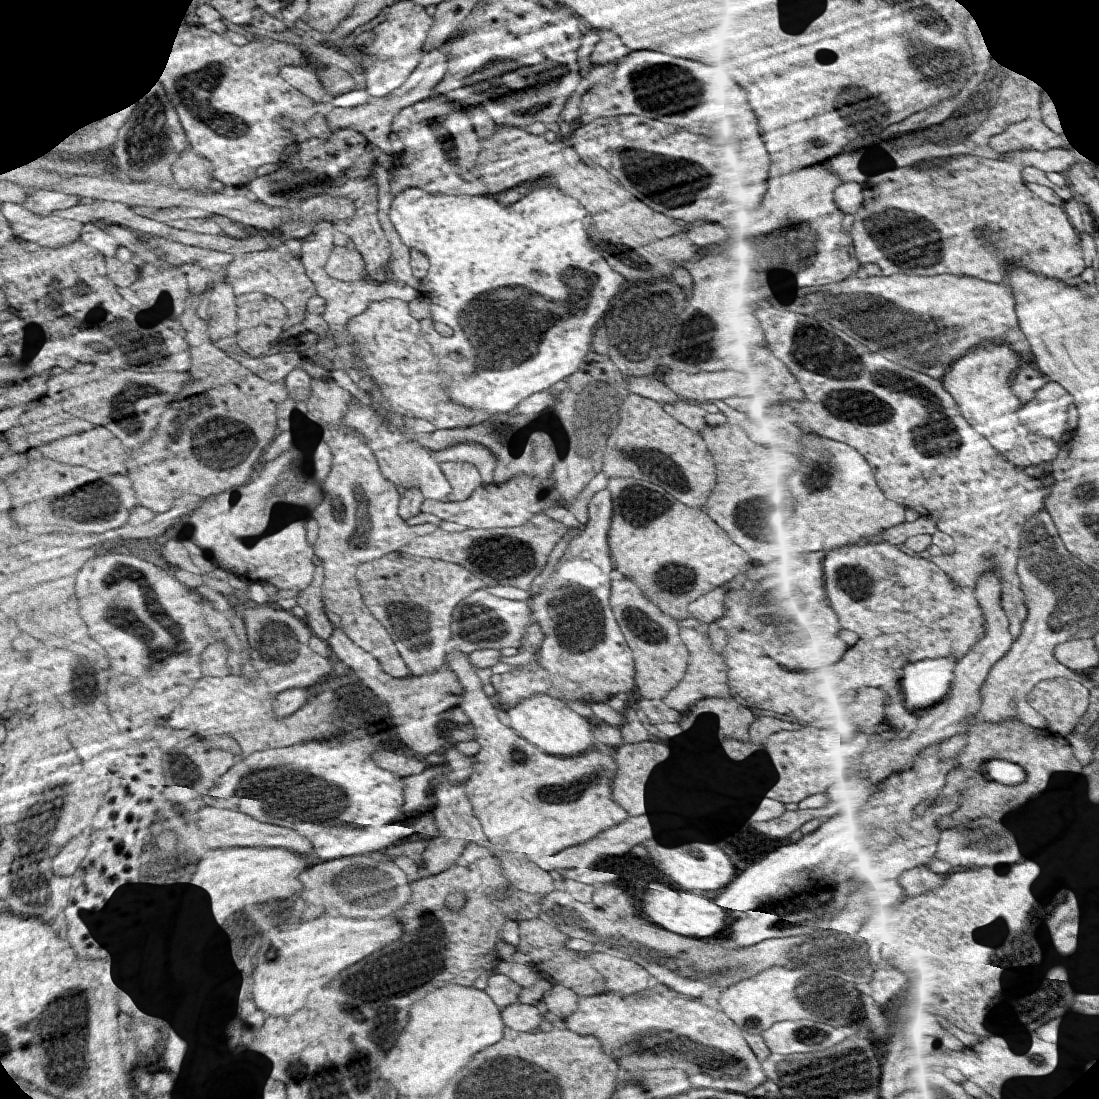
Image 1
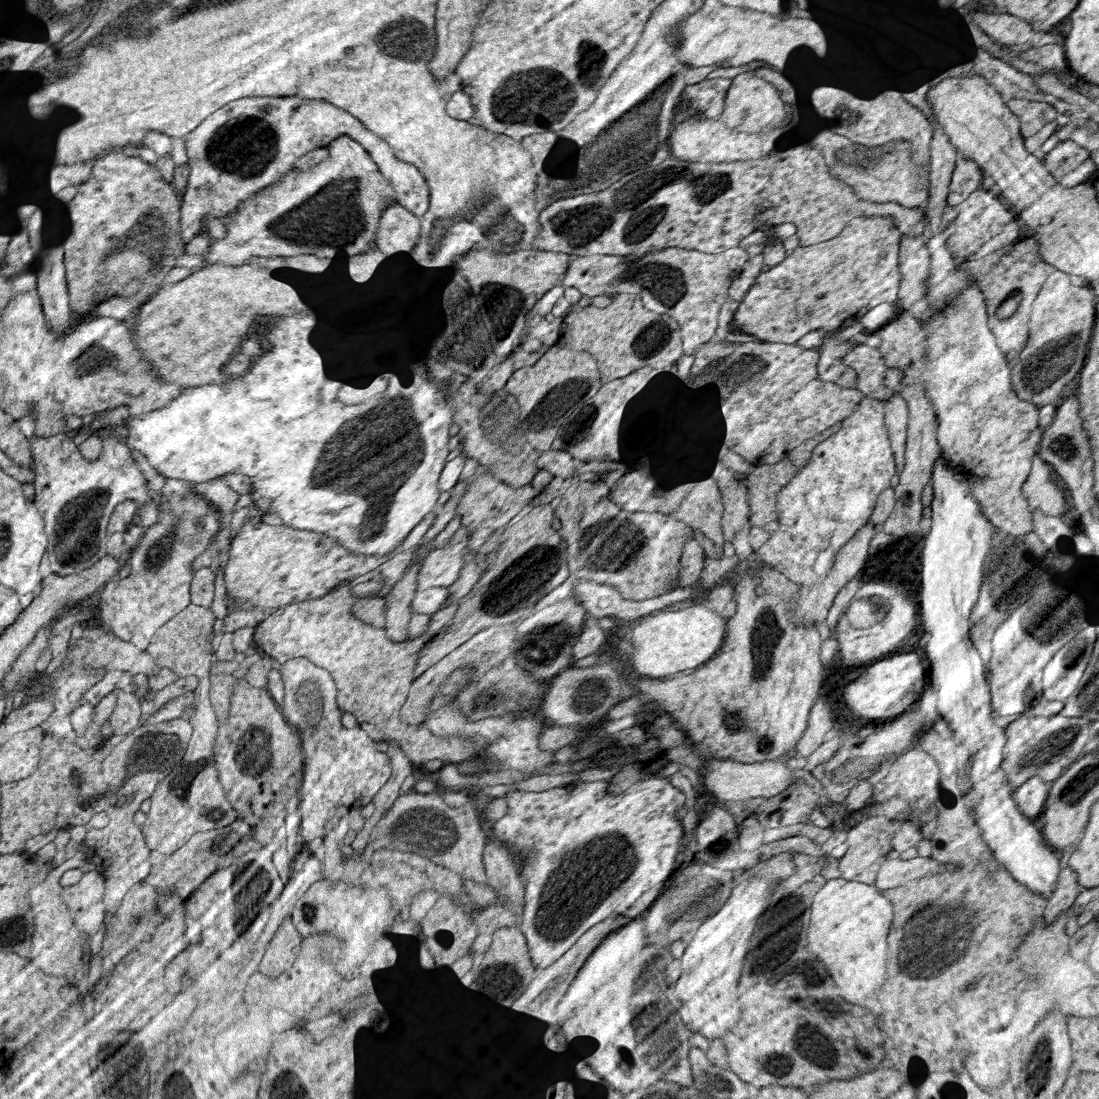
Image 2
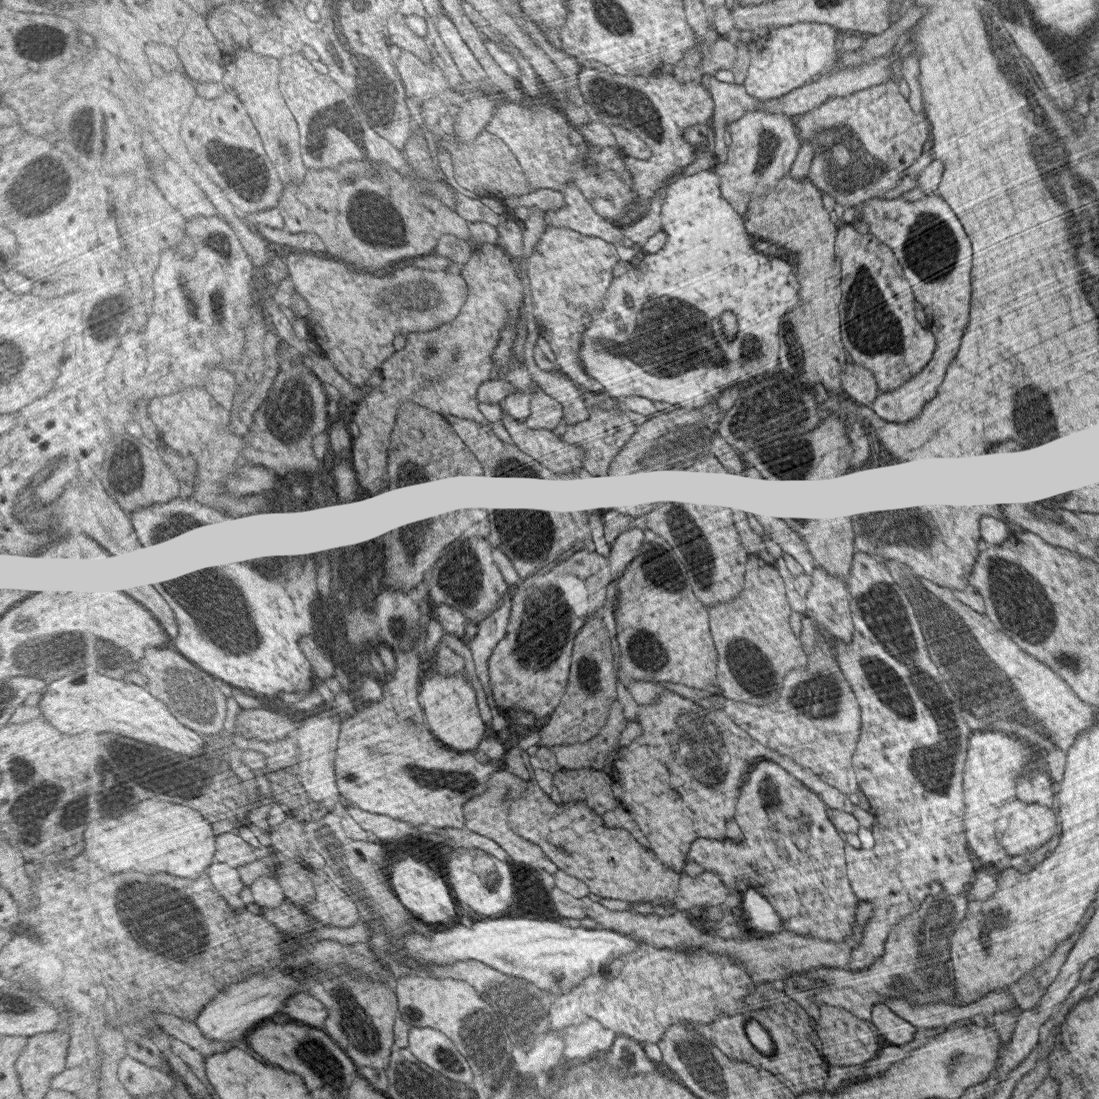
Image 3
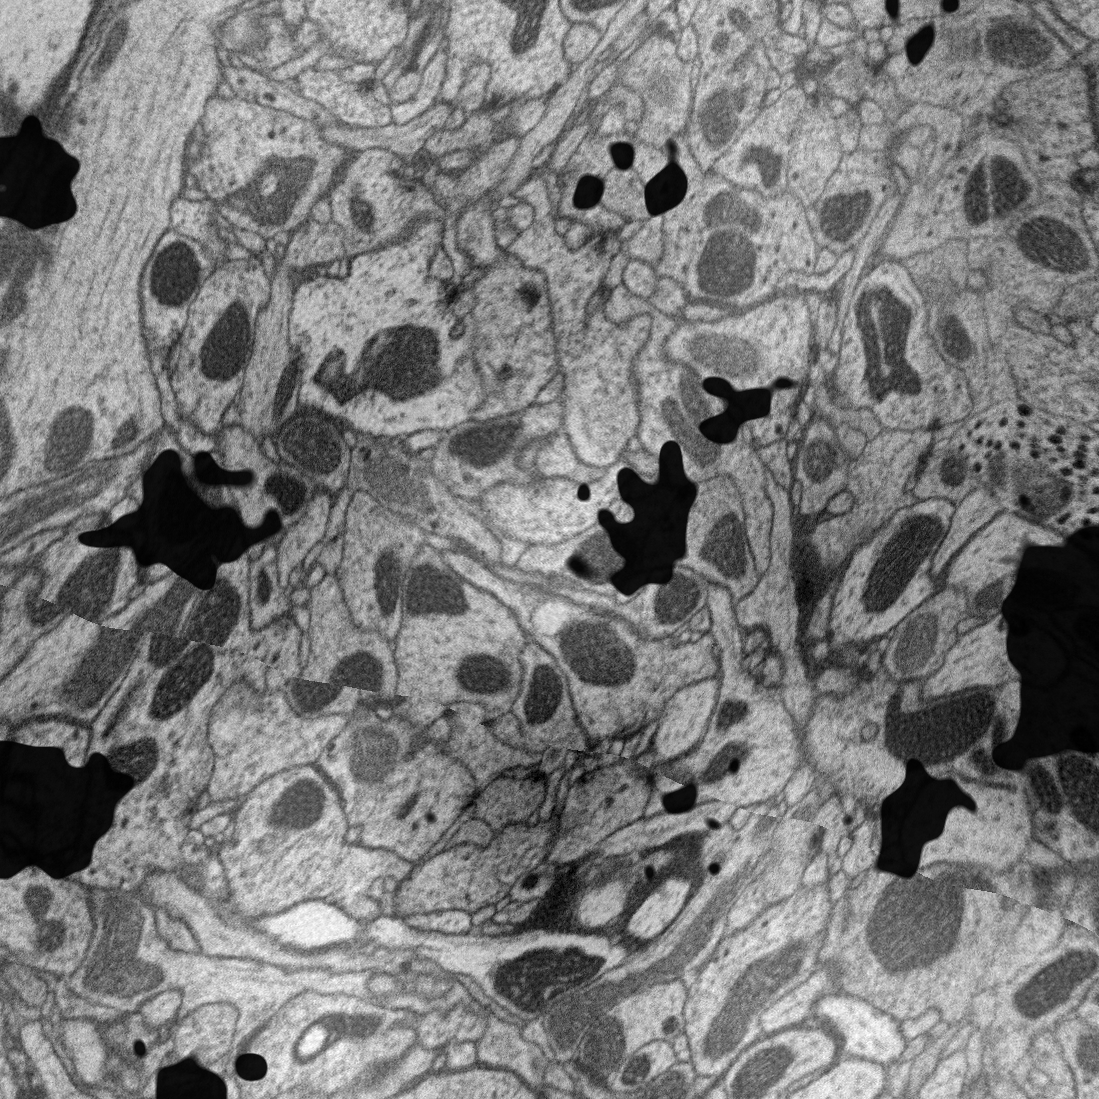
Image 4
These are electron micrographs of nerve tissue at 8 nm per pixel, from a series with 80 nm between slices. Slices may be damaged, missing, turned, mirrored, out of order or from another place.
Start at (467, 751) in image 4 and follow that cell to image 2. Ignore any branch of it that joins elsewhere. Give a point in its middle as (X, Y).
(733, 489)

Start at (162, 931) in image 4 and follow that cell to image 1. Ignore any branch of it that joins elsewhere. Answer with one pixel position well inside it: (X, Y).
(924, 457)

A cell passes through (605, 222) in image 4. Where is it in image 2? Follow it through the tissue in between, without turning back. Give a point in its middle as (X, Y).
(159, 584)

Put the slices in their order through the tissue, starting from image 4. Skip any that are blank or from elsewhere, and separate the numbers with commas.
4, 1, 3, 2

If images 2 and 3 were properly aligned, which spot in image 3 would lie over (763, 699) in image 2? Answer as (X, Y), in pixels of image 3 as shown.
(395, 776)

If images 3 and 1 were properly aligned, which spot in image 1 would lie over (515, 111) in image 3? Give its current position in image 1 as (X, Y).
(234, 259)

